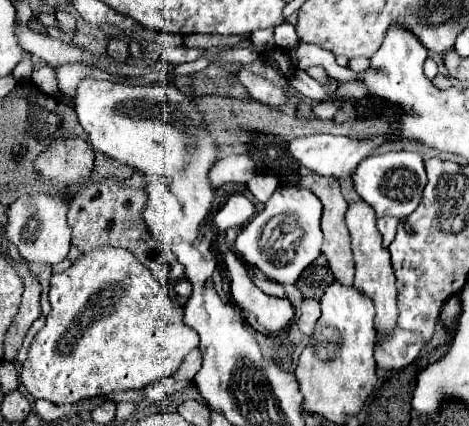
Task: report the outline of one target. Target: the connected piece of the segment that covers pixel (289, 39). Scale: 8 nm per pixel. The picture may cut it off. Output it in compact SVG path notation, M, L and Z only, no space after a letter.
M283 23L283 25L277 25L275 31L273 31L273 37L275 37L275 43L279 47L293 47L297 45L297 33L295 33L295 27L291 23Z

